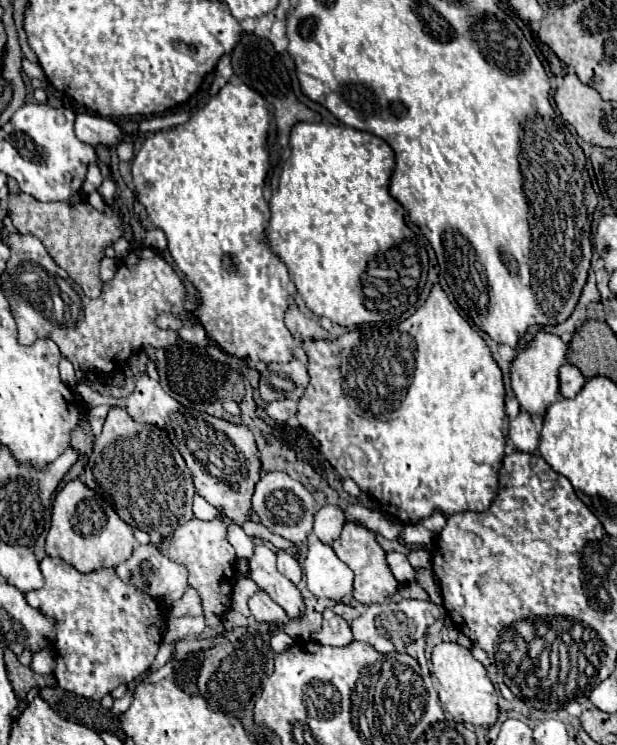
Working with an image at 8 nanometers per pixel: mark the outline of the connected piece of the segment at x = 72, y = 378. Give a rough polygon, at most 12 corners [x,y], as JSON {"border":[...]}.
{"border":[[65,358],[59,363],[60,377],[70,387],[77,384],[73,365]]}

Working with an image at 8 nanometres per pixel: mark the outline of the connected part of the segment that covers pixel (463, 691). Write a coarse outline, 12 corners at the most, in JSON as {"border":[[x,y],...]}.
{"border":[[455,642],[433,648],[443,712],[493,726],[497,692],[481,662]]}

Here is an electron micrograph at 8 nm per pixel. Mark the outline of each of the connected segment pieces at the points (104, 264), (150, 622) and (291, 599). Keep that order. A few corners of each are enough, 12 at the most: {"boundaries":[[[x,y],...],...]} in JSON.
{"boundaries":[[[115,258],[101,260],[101,280],[111,280],[117,272]],[[45,556],[57,684],[101,700],[155,662],[165,606]],[[255,542],[249,578],[291,618],[303,598],[275,566],[275,552]]]}

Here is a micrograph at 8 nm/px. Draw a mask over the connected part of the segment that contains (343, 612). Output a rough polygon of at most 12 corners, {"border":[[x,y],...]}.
{"border":[[335,604],[333,612],[353,622],[359,612],[349,604]]}

